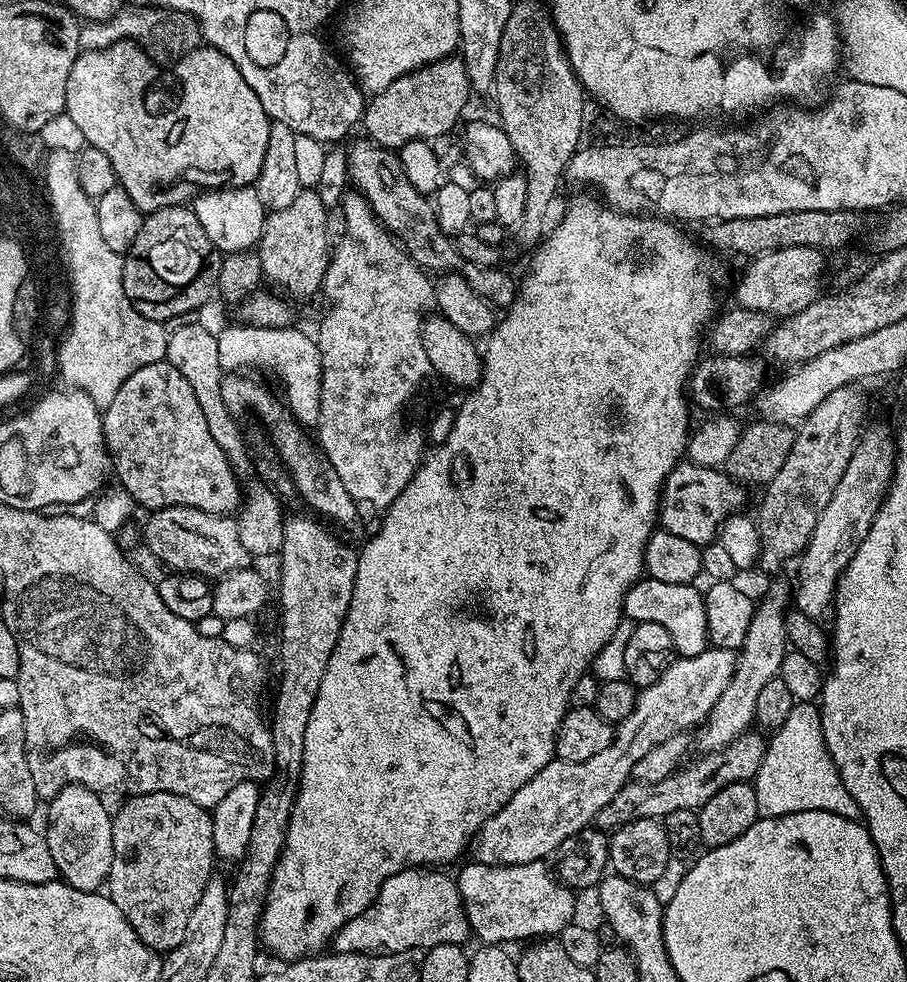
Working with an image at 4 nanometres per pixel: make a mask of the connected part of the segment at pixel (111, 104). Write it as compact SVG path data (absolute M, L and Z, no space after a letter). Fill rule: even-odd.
M119 40L114 42L114 46L106 46L102 50L81 51L76 57L74 66L70 70L70 78L66 82L64 112L70 118L74 118L78 130L82 130L85 145L102 150L102 154L110 158L110 166L114 166L117 185L124 188L126 194L130 194L130 198L134 198L134 206L138 206L145 214L153 211L152 195L155 194L156 188L178 179L183 172L188 172L191 168L197 168L200 172L225 172L232 179L229 181L236 186L255 185L258 174L262 170L262 158L266 158L266 141L270 138L270 121L258 94L254 94L250 82L242 78L238 66L234 66L234 62L226 58L226 54L222 54L217 48L201 46L179 57L173 64L176 64L172 68L173 80L163 80L160 77L161 65L153 60L139 44L131 40Z

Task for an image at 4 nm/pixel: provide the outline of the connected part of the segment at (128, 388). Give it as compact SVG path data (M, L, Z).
M166 359L134 370L134 374L130 374L130 378L126 378L126 382L122 382L118 394L114 394L114 402L110 402L110 406L103 409L102 419L104 422L104 442L108 449L110 464L114 472L116 468L117 478L115 479L121 487L129 492L131 499L137 505L140 503L142 507L148 508L147 510L169 508L170 506L190 506L191 508L197 508L203 512L218 514L219 516L235 513L240 508L242 503L242 485L240 486L239 482L236 481L238 472L232 468L226 454L222 452L221 447L210 436L205 415L202 414L202 409L198 406L198 400L194 396L194 390L191 389L190 383Z

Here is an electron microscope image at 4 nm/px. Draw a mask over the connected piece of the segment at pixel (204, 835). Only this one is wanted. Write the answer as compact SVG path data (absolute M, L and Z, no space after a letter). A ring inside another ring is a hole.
M142 792L125 799L122 810L112 817L114 858L106 881L107 895L122 910L126 922L141 942L157 954L173 952L186 938L186 922L194 914L194 906L202 898L208 881L213 879L212 864L216 860L214 830L209 809L169 792Z

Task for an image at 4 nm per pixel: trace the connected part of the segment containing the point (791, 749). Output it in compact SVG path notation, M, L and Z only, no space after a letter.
M793 703L790 718L771 733L764 752L764 761L754 781L758 813L761 817L785 816L791 812L822 810L838 814L847 820L860 816L850 790L842 782L840 772L828 753L820 721L820 709L815 703Z

